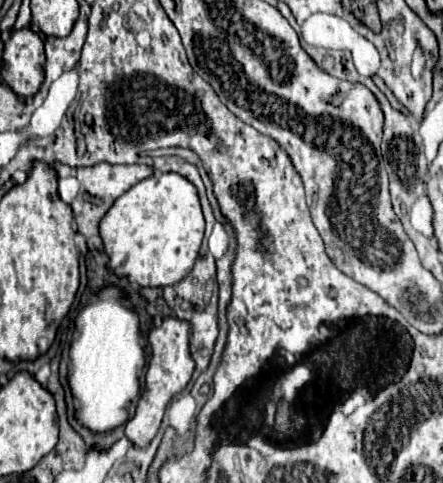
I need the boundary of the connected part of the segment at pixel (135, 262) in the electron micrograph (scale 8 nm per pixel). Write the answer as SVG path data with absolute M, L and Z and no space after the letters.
M159 172L135 184L115 200L101 220L101 238L111 268L139 286L169 286L181 282L193 268L205 230L197 188L181 174Z

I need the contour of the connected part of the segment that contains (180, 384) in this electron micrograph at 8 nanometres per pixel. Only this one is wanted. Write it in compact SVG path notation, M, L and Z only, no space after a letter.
M165 318L159 328L149 332L151 360L149 360L149 370L145 374L145 390L135 406L135 416L125 424L125 436L139 448L147 448L147 444L155 438L169 400L175 394L183 392L191 380L195 362L189 354L189 334L191 334L189 324L177 318Z

